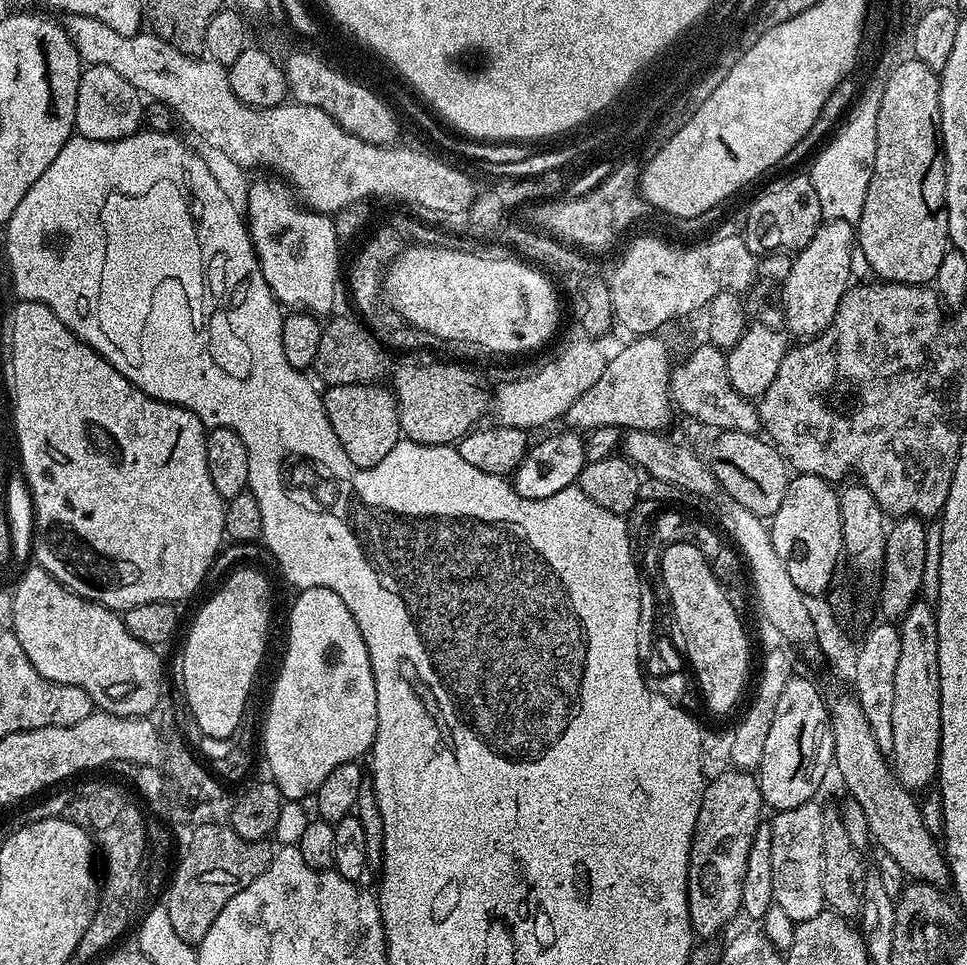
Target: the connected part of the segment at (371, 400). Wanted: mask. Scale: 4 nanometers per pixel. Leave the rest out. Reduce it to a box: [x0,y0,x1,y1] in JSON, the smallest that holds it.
[323,382,402,468]

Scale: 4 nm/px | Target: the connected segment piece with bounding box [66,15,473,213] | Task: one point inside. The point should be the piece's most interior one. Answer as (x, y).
(325, 165)

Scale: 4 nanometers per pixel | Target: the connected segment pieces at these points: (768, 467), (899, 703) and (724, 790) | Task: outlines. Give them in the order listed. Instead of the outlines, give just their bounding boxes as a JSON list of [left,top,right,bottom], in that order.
[[710,431,790,518],[890,598,942,790],[688,770,766,938]]

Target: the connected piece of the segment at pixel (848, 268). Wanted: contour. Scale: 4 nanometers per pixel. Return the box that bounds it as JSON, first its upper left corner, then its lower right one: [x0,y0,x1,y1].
[782,220,854,338]

